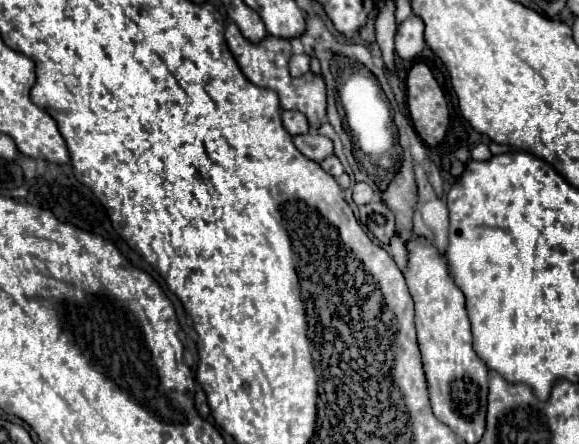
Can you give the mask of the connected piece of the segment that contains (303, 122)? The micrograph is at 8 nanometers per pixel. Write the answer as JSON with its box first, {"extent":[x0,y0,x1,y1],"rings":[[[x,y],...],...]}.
{"extent":[281,110,309,136],"rings":[[[283,110],[281,112],[281,118],[283,118],[283,126],[287,124],[287,132],[291,136],[297,136],[297,134],[307,134],[309,132],[309,124],[307,124],[307,118],[301,114],[301,112],[287,112]]]}

